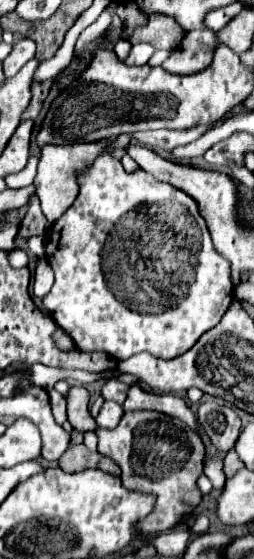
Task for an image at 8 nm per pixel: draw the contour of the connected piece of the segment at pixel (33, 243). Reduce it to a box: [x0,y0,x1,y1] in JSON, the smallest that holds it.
[27,236,46,258]

